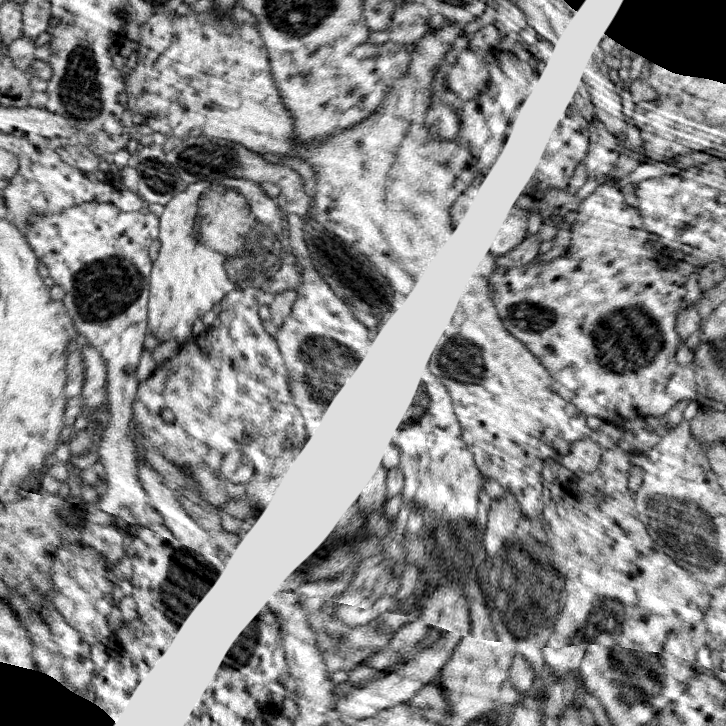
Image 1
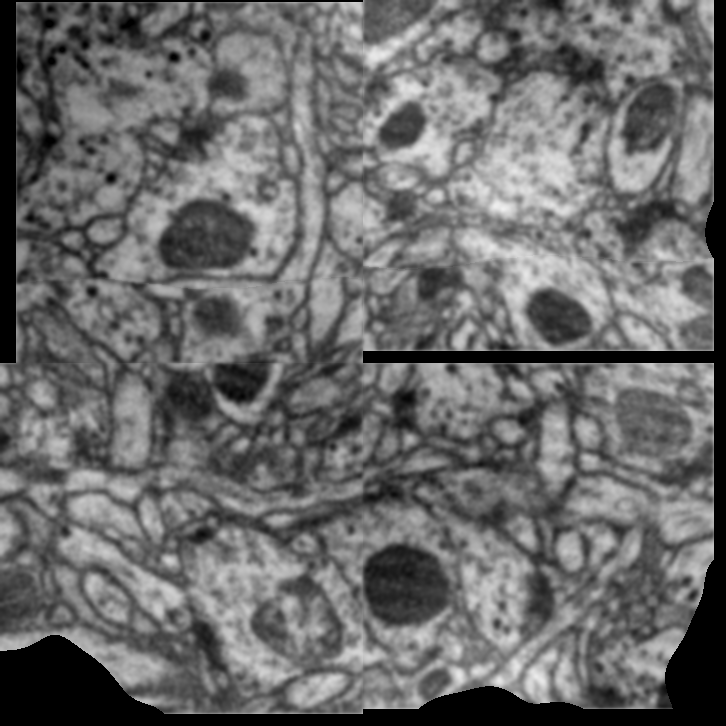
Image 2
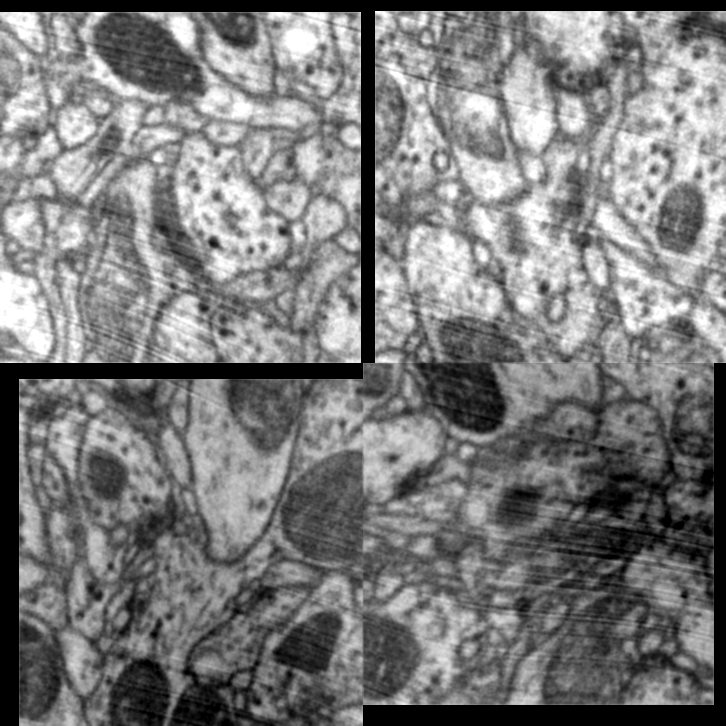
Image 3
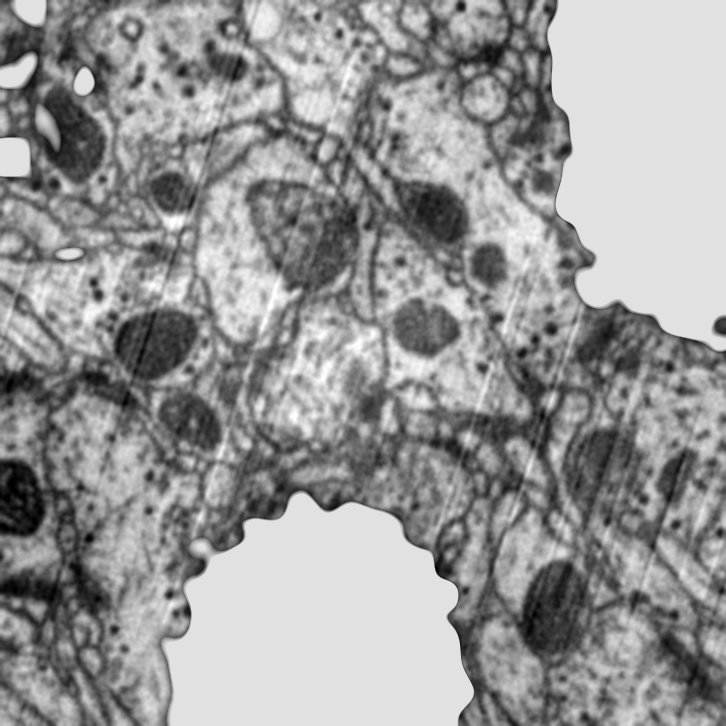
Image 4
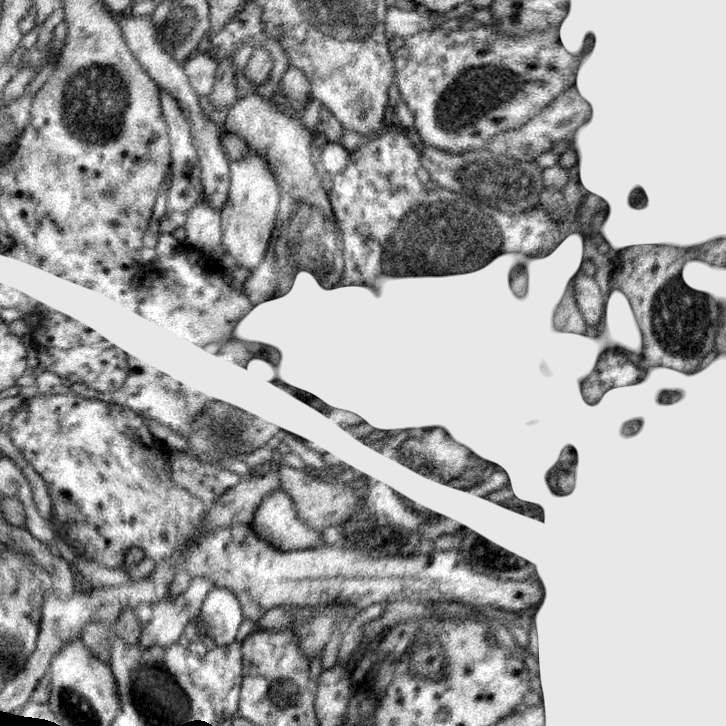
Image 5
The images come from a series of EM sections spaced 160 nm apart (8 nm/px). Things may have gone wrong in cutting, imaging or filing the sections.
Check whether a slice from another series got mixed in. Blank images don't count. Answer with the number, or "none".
2

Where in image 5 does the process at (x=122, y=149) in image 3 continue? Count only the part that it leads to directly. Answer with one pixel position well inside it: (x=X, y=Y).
(x=166, y=623)

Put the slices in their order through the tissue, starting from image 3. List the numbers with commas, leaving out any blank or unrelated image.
3, 5, 1, 4

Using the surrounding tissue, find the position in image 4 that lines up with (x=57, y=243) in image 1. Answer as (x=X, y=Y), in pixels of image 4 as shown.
(x=84, y=314)

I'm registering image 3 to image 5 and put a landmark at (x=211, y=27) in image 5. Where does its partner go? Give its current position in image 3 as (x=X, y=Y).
(x=587, y=308)

